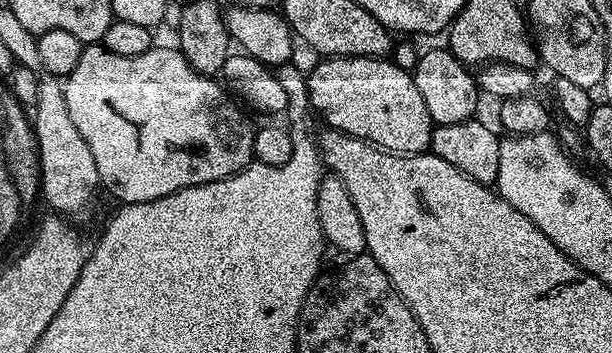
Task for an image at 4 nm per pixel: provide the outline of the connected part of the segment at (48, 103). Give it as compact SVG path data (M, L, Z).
M46 75L39 80L38 104L33 106L32 120L40 151L41 196L46 196L47 203L54 208L51 210L63 218L84 216L93 207L98 189L100 193L96 159L92 159L92 151L84 135L76 131L76 123L72 123L72 115L68 115L66 90L59 78Z

